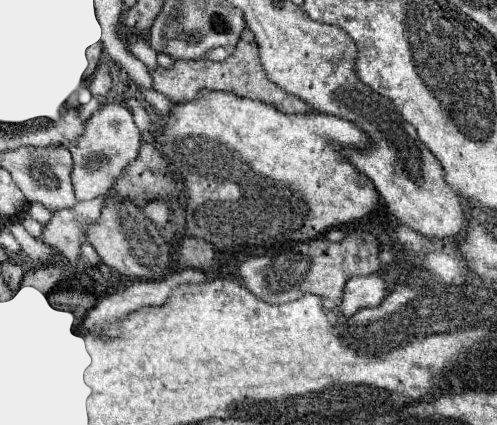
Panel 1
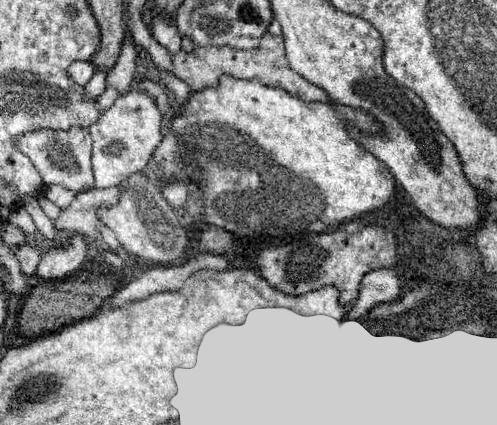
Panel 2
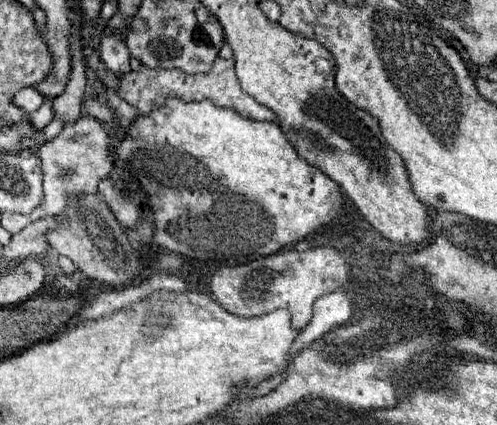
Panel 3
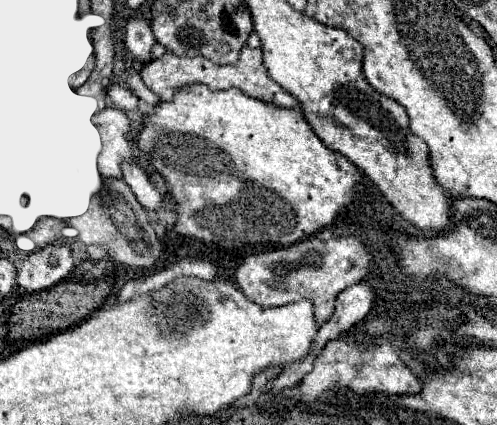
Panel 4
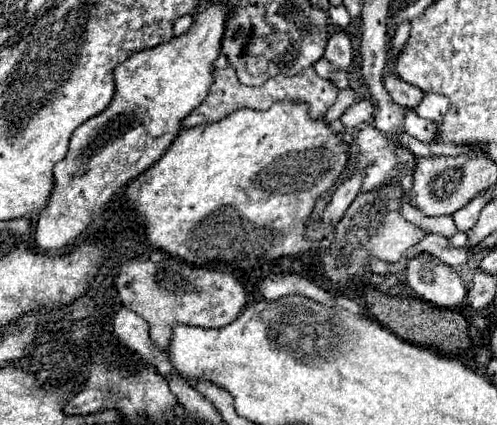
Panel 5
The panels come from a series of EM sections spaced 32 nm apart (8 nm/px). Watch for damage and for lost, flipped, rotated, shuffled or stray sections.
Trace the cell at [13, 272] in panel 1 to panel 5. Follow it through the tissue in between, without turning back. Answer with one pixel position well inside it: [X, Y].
[483, 287]

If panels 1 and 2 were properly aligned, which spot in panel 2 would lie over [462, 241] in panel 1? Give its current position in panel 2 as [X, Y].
[482, 235]

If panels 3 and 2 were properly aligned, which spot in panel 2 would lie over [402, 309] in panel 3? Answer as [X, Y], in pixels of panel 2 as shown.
[447, 291]

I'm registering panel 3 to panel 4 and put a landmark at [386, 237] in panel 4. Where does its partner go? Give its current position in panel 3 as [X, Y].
[360, 249]

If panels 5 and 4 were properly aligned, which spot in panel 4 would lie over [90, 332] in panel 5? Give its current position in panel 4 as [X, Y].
[391, 310]

